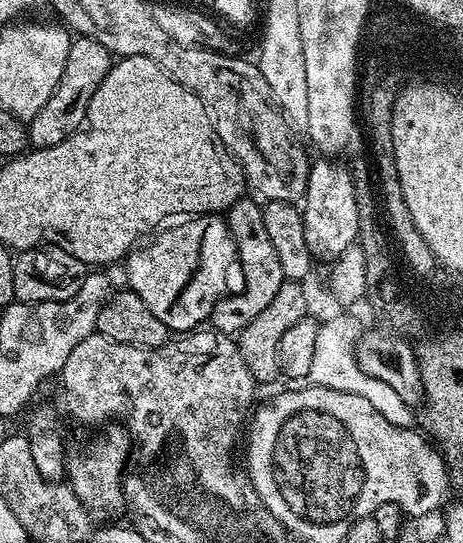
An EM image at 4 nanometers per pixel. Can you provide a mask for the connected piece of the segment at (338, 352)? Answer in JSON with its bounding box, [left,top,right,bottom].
[307,311,414,427]

